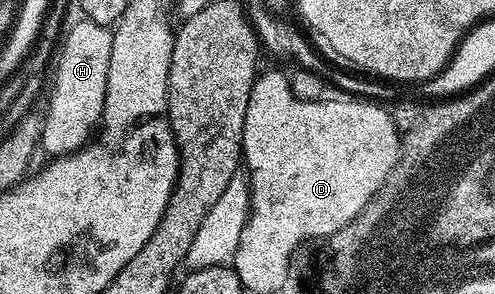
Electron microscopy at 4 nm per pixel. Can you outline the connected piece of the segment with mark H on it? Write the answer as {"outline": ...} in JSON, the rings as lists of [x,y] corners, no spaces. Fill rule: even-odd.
{"outline":[[[78,18],[72,24],[65,29],[56,52],[56,67],[48,88],[48,103],[43,117],[41,144],[50,158],[79,152],[86,147],[101,125],[104,94],[108,90],[113,31],[107,25],[85,18]]]}

